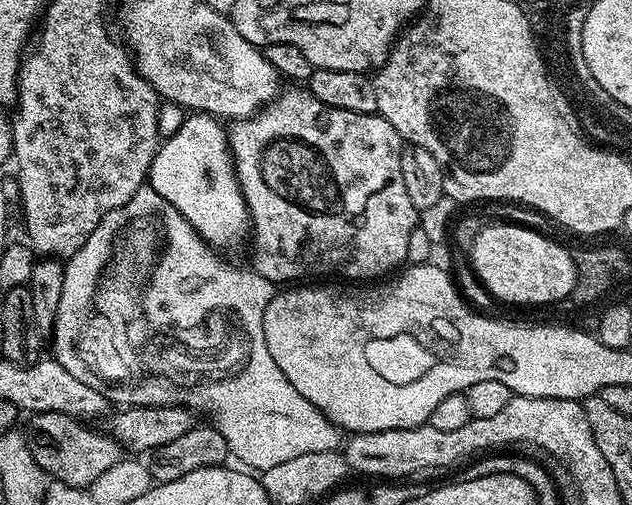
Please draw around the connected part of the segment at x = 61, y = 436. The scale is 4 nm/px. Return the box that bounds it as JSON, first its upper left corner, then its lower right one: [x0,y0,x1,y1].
[24,412,124,488]

